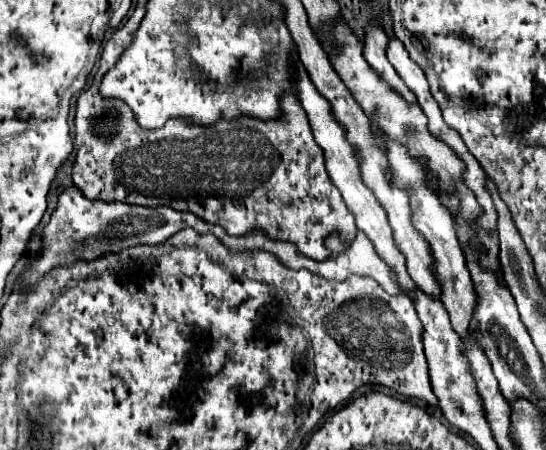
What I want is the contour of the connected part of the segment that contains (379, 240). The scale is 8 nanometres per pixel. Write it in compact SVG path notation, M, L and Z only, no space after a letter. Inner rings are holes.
M298 63L298 71L296 71L296 87L300 91L300 103L310 119L310 127L314 131L314 139L316 143L322 147L324 151L324 161L326 161L326 171L330 175L330 181L340 189L350 213L356 217L356 225L360 231L364 231L368 235L368 239L374 243L378 255L396 269L396 275L400 277L400 285L404 285L406 289L412 289L412 281L410 281L410 275L408 271L404 269L404 259L400 257L394 241L392 241L392 229L388 225L388 219L386 219L386 213L384 209L380 207L380 203L376 201L376 197L372 197L372 191L360 181L360 171L358 171L358 165L356 165L356 153L352 151L352 145L346 143L346 137L344 137L344 129L340 129L340 123L334 121L332 113L328 113L328 101L324 101L324 97L320 97L320 93L316 91L316 87L312 85L308 73L304 73L304 67Z

